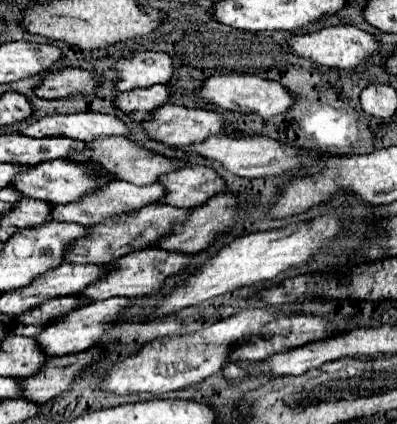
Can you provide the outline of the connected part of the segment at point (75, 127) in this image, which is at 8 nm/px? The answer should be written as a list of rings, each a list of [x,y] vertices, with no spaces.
[[[80,112],[80,114],[68,114],[68,116],[46,116],[22,128],[22,134],[32,138],[66,136],[66,138],[74,138],[82,142],[92,142],[104,136],[130,136],[130,130],[118,116],[108,116],[98,112]]]

